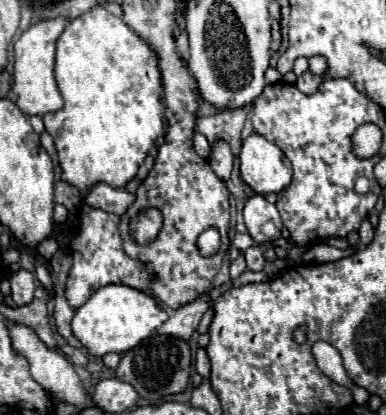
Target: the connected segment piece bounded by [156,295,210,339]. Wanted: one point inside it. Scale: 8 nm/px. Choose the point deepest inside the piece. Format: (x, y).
(183, 321)

